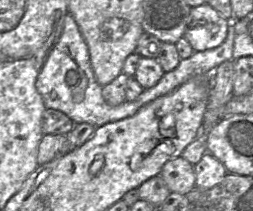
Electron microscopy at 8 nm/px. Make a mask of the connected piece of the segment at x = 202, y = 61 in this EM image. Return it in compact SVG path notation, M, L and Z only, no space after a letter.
M229 21L227 37L216 48L194 52L189 58L181 59L176 69L187 67L193 70L193 76L201 73L212 73L222 62L233 59L234 23Z

